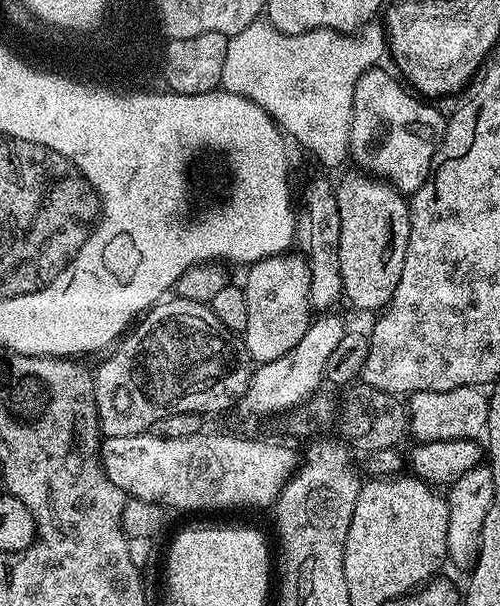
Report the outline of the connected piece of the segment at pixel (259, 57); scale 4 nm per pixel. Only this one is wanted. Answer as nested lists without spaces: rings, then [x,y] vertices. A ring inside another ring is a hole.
[[[252,21],[243,27],[243,31],[229,38],[220,88],[226,93],[251,99],[251,103],[263,107],[263,111],[267,111],[267,115],[290,138],[293,136],[307,152],[313,153],[319,164],[337,169],[344,161],[350,160],[349,132],[355,83],[359,83],[359,75],[374,68],[380,62],[377,60],[387,53],[386,30],[380,24],[375,24],[366,23],[354,33],[333,28],[308,29],[306,33],[280,33],[268,23]]]

